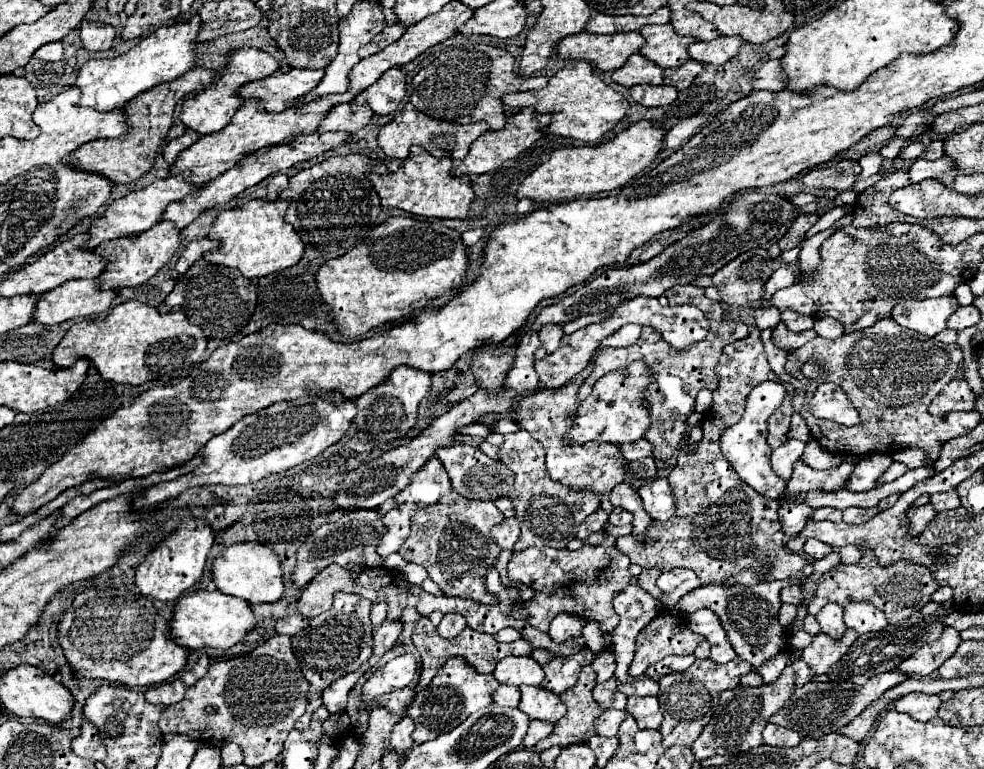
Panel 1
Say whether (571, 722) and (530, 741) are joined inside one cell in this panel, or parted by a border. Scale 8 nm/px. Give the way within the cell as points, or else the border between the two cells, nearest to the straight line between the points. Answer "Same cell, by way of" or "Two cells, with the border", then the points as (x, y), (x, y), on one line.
Two cells, with the border (534, 748), (535, 744), (537, 744), (539, 740), (547, 738), (547, 736), (549, 736), (549, 734), (553, 732), (556, 723)

